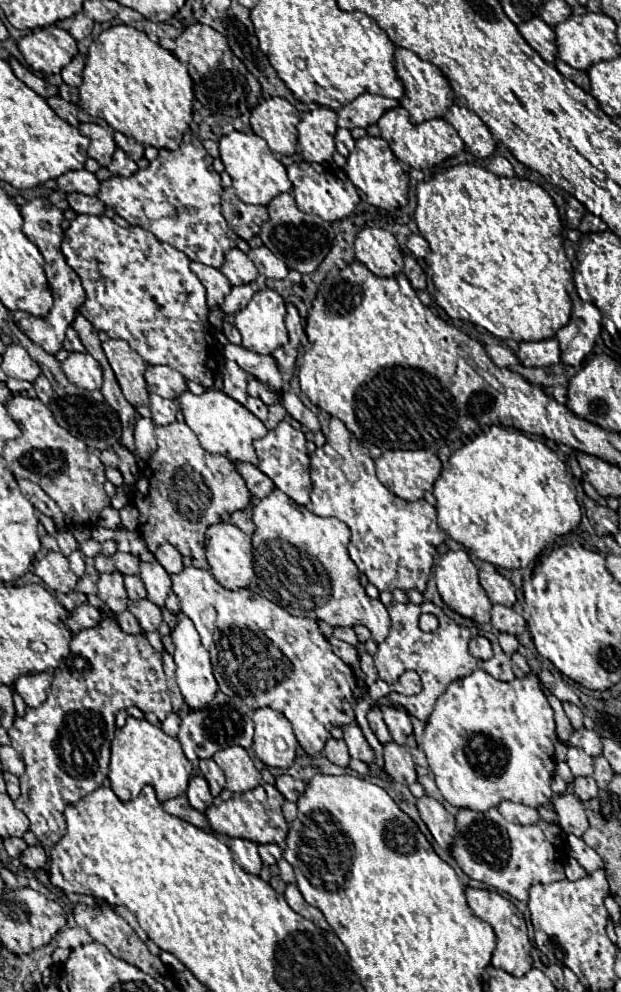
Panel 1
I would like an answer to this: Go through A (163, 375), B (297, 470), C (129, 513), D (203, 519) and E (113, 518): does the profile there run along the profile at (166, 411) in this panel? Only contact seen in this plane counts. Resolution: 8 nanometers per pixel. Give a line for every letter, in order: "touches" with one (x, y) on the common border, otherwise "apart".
A: touches (162, 396)
B: apart
C: apart
D: touches (166, 424)
E: apart

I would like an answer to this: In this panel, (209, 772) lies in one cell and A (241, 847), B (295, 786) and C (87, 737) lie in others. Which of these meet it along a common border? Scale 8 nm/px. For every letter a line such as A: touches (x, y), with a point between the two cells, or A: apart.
A: apart
B: apart
C: apart

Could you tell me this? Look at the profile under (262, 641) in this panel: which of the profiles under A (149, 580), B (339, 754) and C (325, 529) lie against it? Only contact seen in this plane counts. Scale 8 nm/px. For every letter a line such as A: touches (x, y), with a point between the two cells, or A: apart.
A: touches (170, 583)
B: touches (325, 744)
C: touches (282, 606)

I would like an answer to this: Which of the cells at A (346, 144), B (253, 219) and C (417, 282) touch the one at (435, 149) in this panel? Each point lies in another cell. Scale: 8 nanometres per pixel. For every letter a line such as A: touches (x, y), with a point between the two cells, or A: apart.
A: apart
B: apart
C: apart

